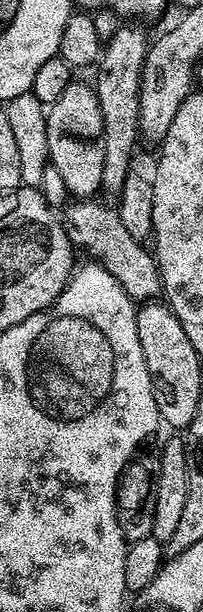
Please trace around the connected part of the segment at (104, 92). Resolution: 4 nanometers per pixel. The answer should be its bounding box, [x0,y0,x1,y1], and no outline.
[94,24,150,200]

